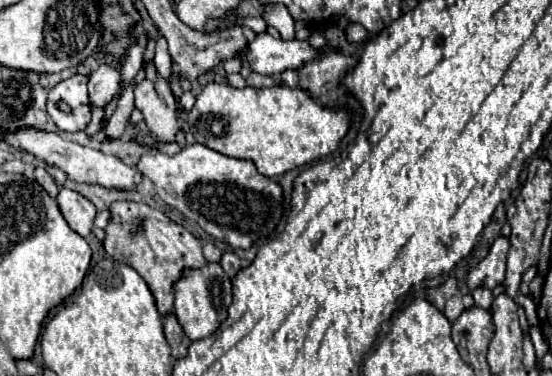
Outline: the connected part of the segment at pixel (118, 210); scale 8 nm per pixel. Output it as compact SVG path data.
M116 201L110 205L110 213L112 219L106 227L104 239L106 253L114 261L126 263L140 273L156 299L160 315L166 317L174 311L174 283L182 277L184 269L200 269L206 265L206 259L202 255L202 243L188 229L144 203Z

